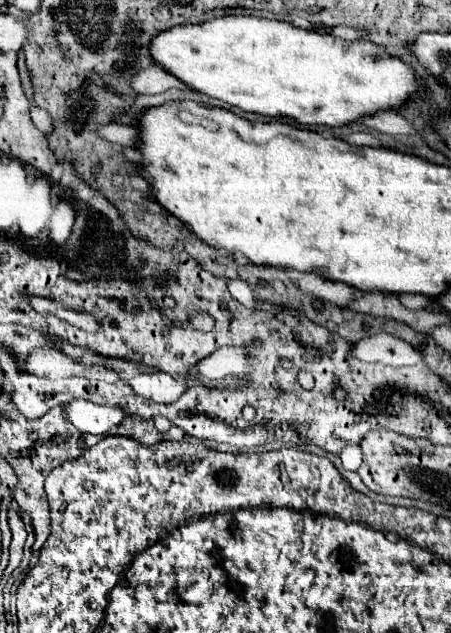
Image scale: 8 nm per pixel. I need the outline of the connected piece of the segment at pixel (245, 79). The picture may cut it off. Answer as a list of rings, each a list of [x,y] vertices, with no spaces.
[[[222,16],[202,24],[180,24],[160,30],[150,40],[148,50],[162,70],[184,82],[194,92],[222,100],[244,112],[268,118],[290,118],[308,126],[342,126],[378,110],[392,110],[404,104],[416,88],[420,88],[410,66],[398,58],[390,58],[384,48],[372,42],[334,40],[330,34],[316,34],[314,30],[296,28],[282,20],[254,16]]]

